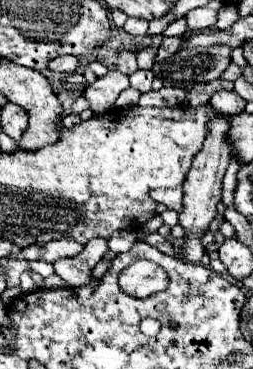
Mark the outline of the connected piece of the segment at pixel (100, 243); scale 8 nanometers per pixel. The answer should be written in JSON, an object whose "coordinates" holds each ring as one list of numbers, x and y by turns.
{"coordinates":[[98,237,90,239,90,243,84,245,84,251,80,255,76,255,74,259,58,259,58,263,54,263,56,275,60,275,68,287,88,285,90,281,94,281,92,277,94,265,102,259,102,255,106,255,106,251,108,251,106,239]]}

